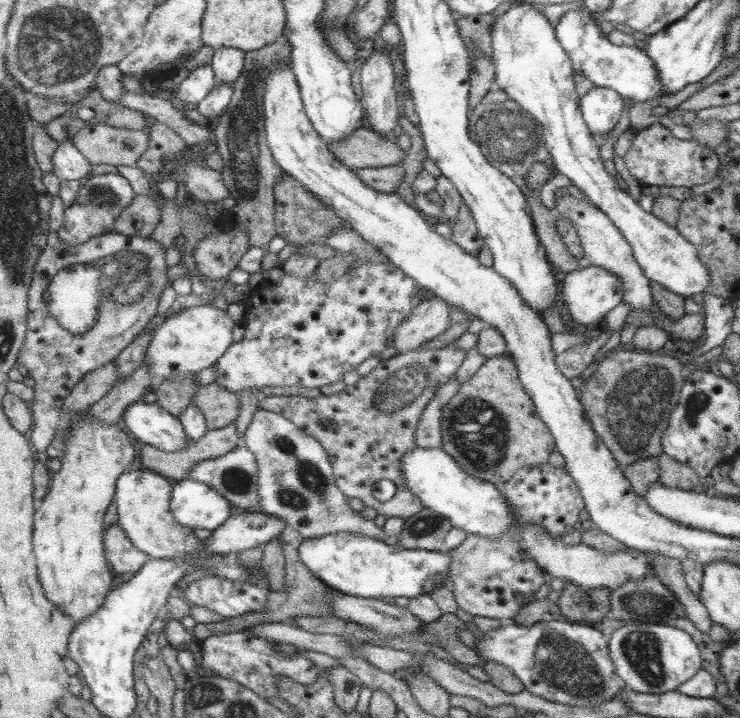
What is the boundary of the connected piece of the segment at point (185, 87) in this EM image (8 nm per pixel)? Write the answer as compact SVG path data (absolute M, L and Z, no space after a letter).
M210 64L202 65L184 79L176 89L177 97L184 103L198 105L214 88L217 78Z

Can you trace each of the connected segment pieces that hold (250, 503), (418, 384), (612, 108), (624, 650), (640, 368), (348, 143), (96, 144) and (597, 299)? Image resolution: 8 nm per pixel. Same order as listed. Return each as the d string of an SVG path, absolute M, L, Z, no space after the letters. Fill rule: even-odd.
M244 446L238 447L222 457L197 462L189 472L189 478L203 482L217 490L232 506L243 508L244 511L259 510L258 467L256 458Z
M453 345L432 348L432 350L424 350L419 347L415 350L400 352L388 360L381 360L370 374L362 376L354 386L347 385L346 389L338 394L322 394L316 398L300 395L260 395L257 406L290 419L290 422L301 428L302 432L314 438L324 448L335 474L336 486L345 495L359 498L366 507L374 508L377 514L384 514L387 517L397 516L403 519L410 518L418 514L425 506L409 489L402 476L402 457L417 446L415 433L423 410L434 393L438 391L438 387L457 375L464 361L464 354L464 351L456 349ZM383 478L392 480L396 486L395 495L386 502L380 502L372 495L372 486Z
M594 87L580 99L584 122L597 138L618 124L624 109L621 96L612 88Z
M634 622L607 631L607 638L616 674L623 678L628 689L636 692L662 694L676 691L678 686L690 680L701 668L698 645L690 634L673 624Z
M619 347L608 352L590 374L580 392L585 417L596 436L612 453L619 464L627 466L638 459L658 457L663 454L661 446L662 433L668 428L670 414L678 404L681 388L688 372L687 362L680 357L658 355L658 353L638 352L631 348Z
M357 128L350 134L349 137L333 143L326 142L331 154L338 160L342 161L344 166L351 169L359 169L366 167L384 167L390 165L401 164L406 157L407 152L404 152L399 146L394 137L382 138L376 131L371 128Z
M85 121L71 141L90 164L135 166L148 148L149 136L146 128L130 130Z
M584 263L578 270L573 270L565 275L562 283L562 300L568 309L568 319L573 324L585 325L592 330L597 329L604 316L610 313L618 304L621 304L623 295L622 281L606 268Z

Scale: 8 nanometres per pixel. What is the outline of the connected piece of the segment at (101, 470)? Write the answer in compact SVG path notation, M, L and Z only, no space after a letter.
M87 410L83 412L73 412L71 419L71 426L66 431L66 441L64 441L64 457L61 458L62 466L57 472L52 473L51 486L46 496L42 498L42 506L35 511L33 516L33 553L36 557L38 581L42 585L42 593L51 602L53 606L57 606L62 612L65 612L74 622L82 622L85 618L92 616L106 598L106 595L113 590L115 583L118 581L118 577L110 569L110 564L107 562L105 557L105 547L103 546L103 535L104 535L104 519L109 504L115 500L115 488L117 485L118 477L126 470L135 458L140 456L140 453L136 452L134 446L129 442L126 432L118 429L116 424L106 424L97 419L97 416L89 414Z

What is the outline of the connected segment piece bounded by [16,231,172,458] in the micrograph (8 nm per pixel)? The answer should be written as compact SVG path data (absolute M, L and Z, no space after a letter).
M56 231L47 234L47 245L38 257L33 281L28 289L27 330L16 358L18 364L28 369L27 377L36 382L33 387L34 398L28 404L33 416L29 443L37 456L44 458L48 446L56 436L62 401L74 389L74 385L86 373L118 357L156 316L162 289L166 285L172 285L167 278L165 252L166 248L151 237L108 232L70 246L60 240Z

